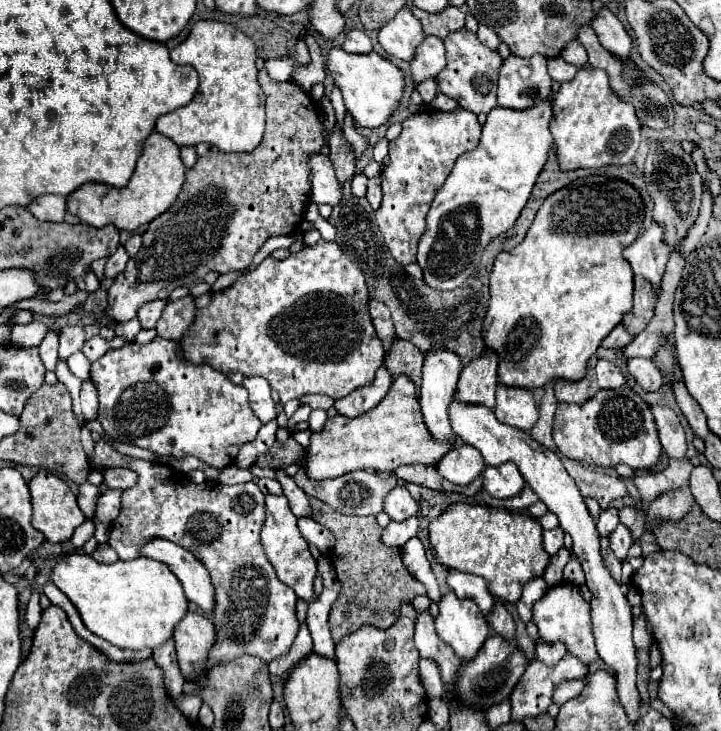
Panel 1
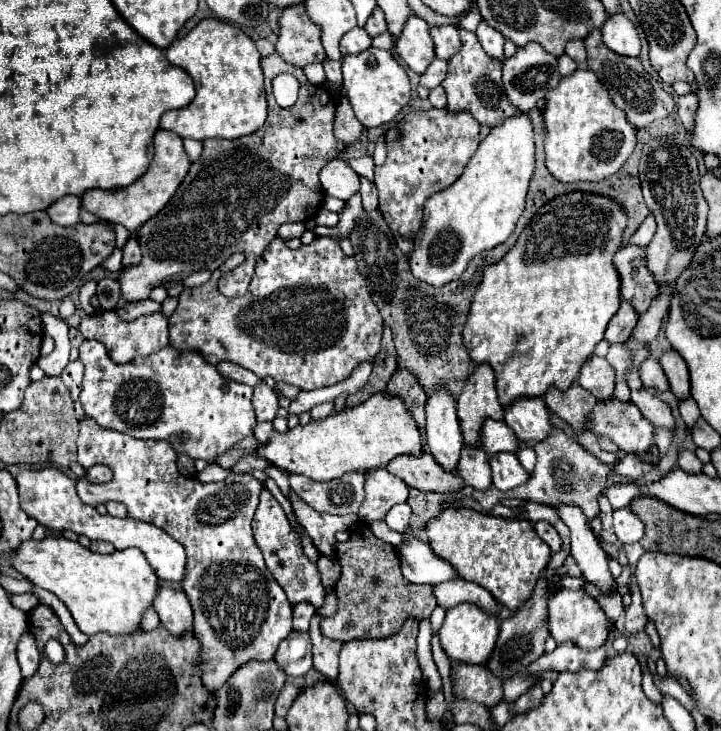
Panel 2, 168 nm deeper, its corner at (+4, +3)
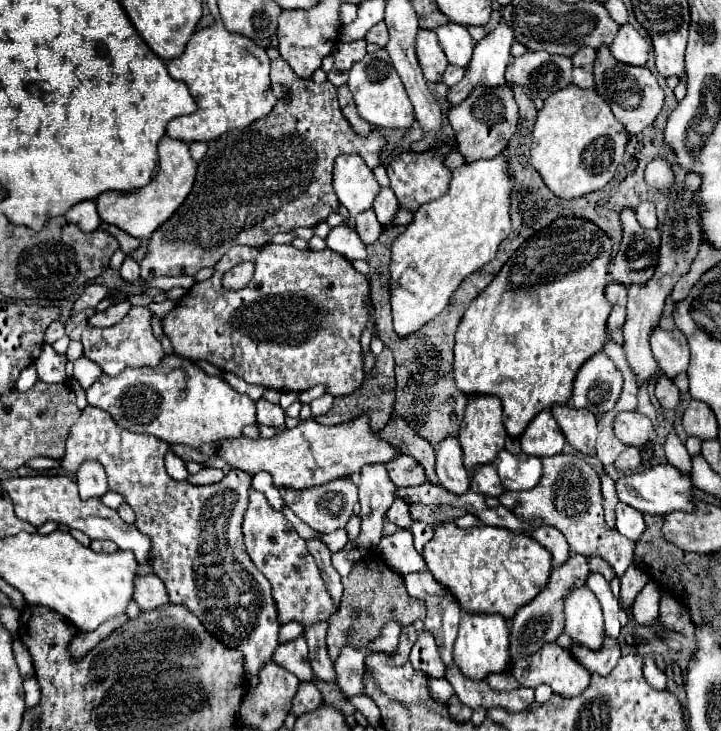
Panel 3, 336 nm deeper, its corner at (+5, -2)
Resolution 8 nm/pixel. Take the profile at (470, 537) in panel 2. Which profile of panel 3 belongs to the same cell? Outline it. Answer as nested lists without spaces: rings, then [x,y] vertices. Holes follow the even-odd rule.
[[[444,523],[436,527],[434,537],[424,545],[424,561],[434,579],[454,595],[462,611],[500,613],[504,619],[512,619],[520,607],[530,603],[548,585],[548,575],[552,571],[552,555],[530,535],[490,525],[460,529],[454,523]]]

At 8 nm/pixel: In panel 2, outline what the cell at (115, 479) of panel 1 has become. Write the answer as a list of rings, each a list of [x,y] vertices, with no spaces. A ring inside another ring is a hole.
[[[97,464],[97,466],[91,466],[85,474],[93,484],[103,484],[103,482],[109,482],[113,478],[113,472],[109,470],[109,466],[103,466],[103,464]]]

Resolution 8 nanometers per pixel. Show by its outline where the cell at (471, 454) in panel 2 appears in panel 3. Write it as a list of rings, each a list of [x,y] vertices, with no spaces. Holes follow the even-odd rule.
[[[482,465],[476,469],[476,473],[472,475],[474,487],[482,493],[482,495],[490,495],[490,497],[500,497],[502,493],[506,493],[504,485],[500,483],[500,477],[494,469],[494,465]]]

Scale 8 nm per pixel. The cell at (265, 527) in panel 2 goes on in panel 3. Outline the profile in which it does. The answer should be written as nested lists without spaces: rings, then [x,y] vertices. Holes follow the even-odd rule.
[[[250,489],[248,507],[242,521],[242,533],[248,557],[272,585],[272,597],[276,601],[280,623],[298,621],[300,625],[308,627],[312,623],[326,621],[338,609],[324,587],[316,561],[306,549],[306,541],[296,533],[296,529],[282,513],[274,511],[268,505],[266,497],[260,491]]]

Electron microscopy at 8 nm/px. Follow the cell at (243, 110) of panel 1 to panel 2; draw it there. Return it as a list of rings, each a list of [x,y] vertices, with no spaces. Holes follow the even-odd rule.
[[[205,18],[165,48],[165,56],[173,66],[183,68],[191,78],[197,78],[197,96],[185,108],[165,112],[161,116],[161,128],[191,140],[233,140],[263,126],[267,118],[267,102],[263,72],[259,66],[261,54],[257,52],[255,42],[241,28],[219,18]]]

